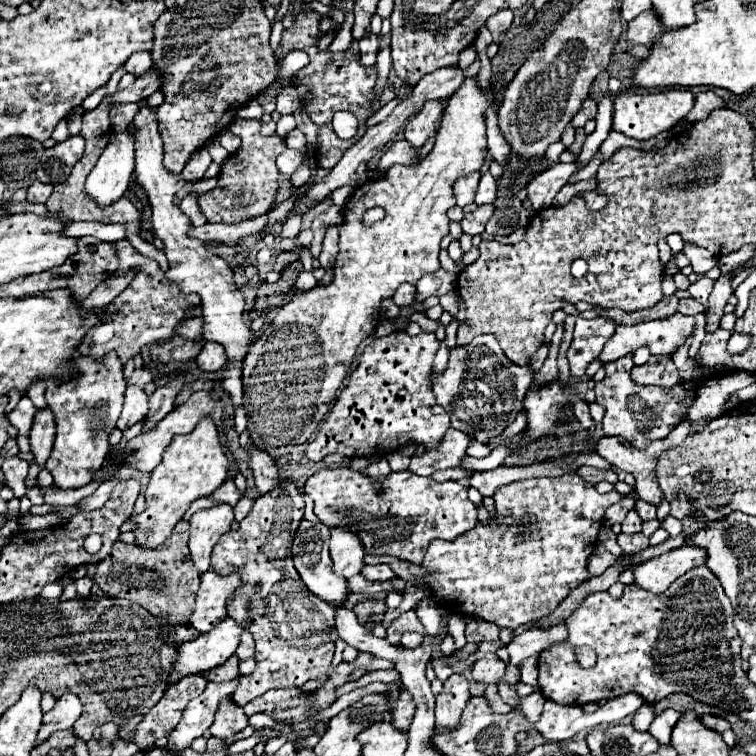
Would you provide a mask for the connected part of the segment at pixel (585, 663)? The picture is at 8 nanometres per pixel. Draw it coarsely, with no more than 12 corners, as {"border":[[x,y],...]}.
{"border":[[581,647],[577,660],[582,667],[591,668],[597,661],[593,649]]}

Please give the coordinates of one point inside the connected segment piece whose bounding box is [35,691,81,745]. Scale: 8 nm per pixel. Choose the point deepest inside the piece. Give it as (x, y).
(67, 709)

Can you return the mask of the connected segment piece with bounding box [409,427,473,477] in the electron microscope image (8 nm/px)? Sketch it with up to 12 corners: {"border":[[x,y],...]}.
{"border":[[449,429],[441,445],[411,457],[409,471],[431,475],[459,467],[473,441]]}

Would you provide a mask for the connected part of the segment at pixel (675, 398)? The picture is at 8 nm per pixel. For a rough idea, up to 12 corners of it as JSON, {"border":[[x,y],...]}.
{"border":[[633,355],[607,363],[595,385],[601,429],[643,449],[685,419],[683,385],[631,379]]}

